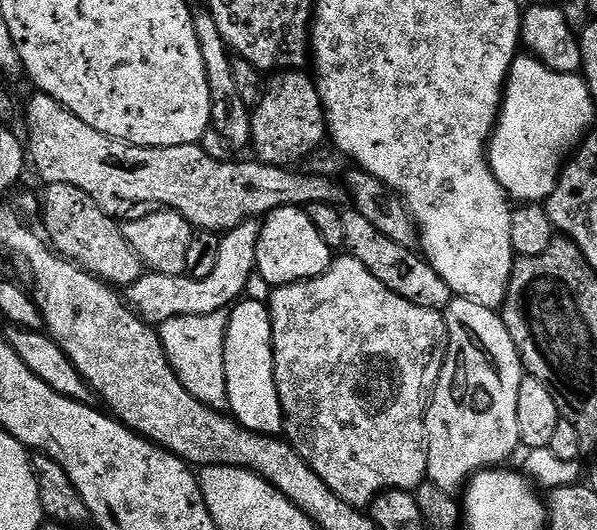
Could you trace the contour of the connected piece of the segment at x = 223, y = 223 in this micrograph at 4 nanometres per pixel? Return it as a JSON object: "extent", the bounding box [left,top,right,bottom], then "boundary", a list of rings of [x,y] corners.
{"extent":[25,92,349,232],"boundary":[[[37,92],[34,98],[25,106],[25,126],[29,129],[29,142],[27,138],[27,158],[37,169],[37,174],[42,178],[45,184],[71,184],[75,188],[79,188],[83,192],[87,192],[87,196],[91,196],[91,200],[95,200],[95,204],[99,204],[99,208],[103,208],[103,212],[107,212],[112,218],[125,220],[130,217],[129,209],[134,206],[134,211],[141,212],[146,208],[164,208],[174,210],[185,217],[189,223],[197,230],[212,230],[214,232],[224,232],[233,230],[239,224],[250,220],[260,219],[262,216],[270,214],[272,210],[279,209],[280,206],[300,206],[308,208],[311,204],[331,204],[332,206],[341,208],[349,202],[349,191],[345,189],[340,181],[335,182],[333,177],[325,172],[308,172],[309,174],[292,174],[292,169],[283,166],[268,166],[265,162],[250,160],[250,162],[235,162],[228,160],[220,162],[207,156],[207,152],[203,150],[201,145],[195,146],[176,146],[175,148],[151,148],[150,146],[136,146],[130,142],[121,142],[118,138],[107,136],[103,132],[95,132],[95,128],[91,128],[91,124],[83,124],[83,120],[79,120],[79,116],[75,116],[75,112],[71,112],[63,104],[59,104],[51,96]]]}

